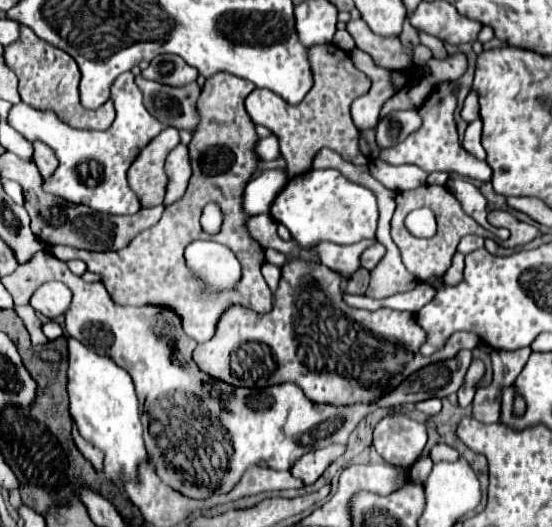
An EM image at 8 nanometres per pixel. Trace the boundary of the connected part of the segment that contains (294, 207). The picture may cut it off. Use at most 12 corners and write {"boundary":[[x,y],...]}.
{"boundary":[[339,170],[291,178],[271,206],[301,246],[375,240],[373,190]]}

